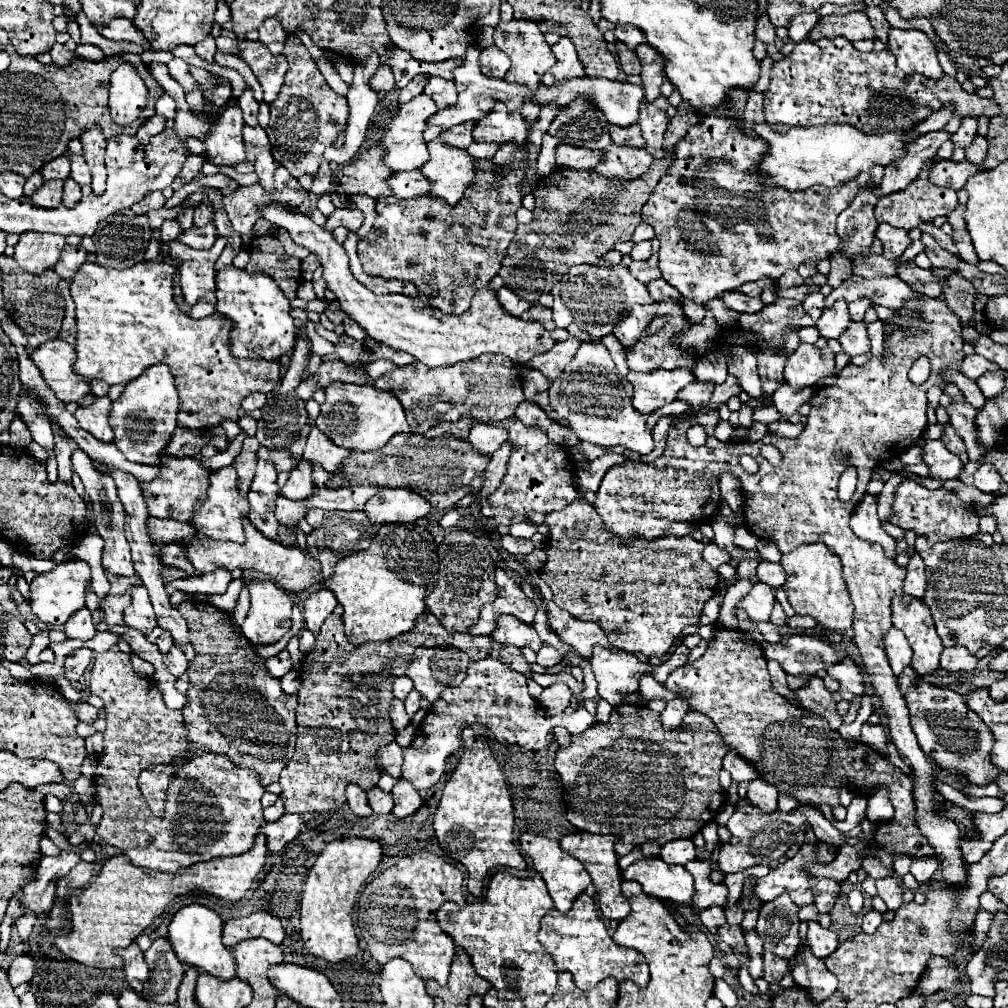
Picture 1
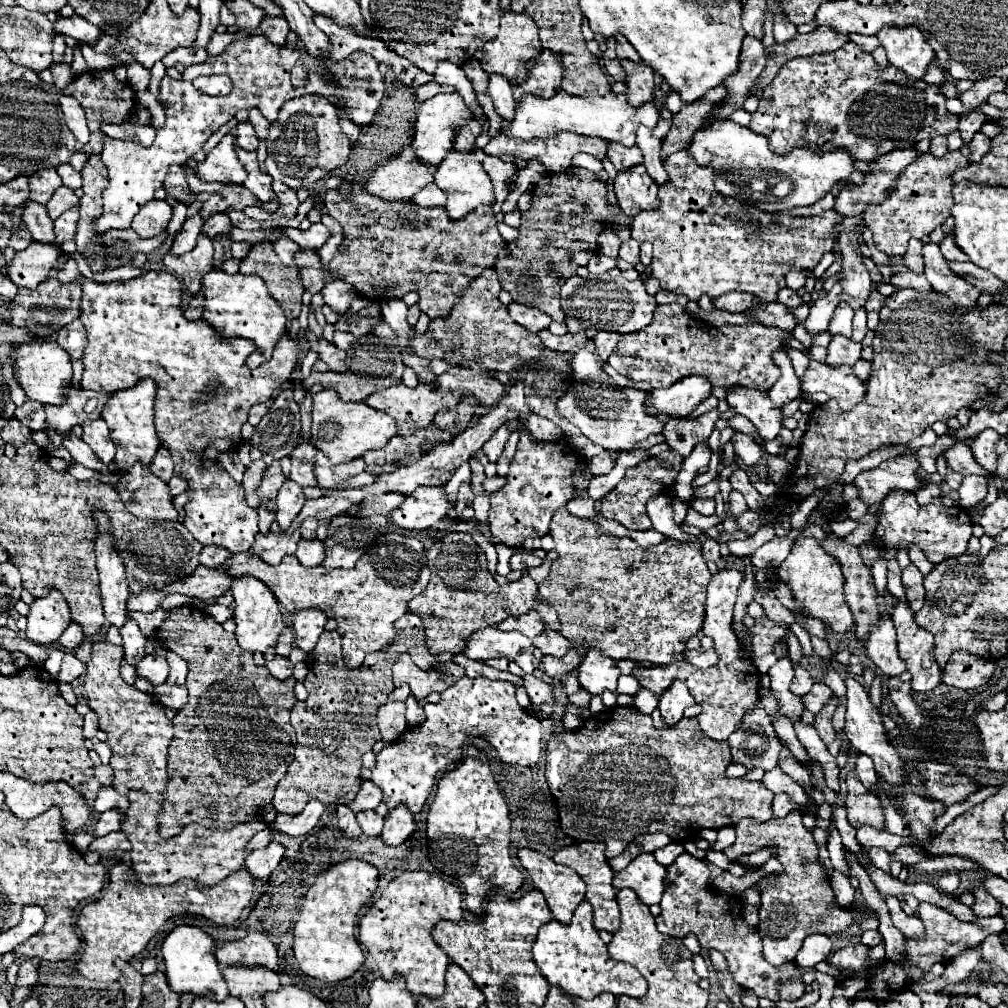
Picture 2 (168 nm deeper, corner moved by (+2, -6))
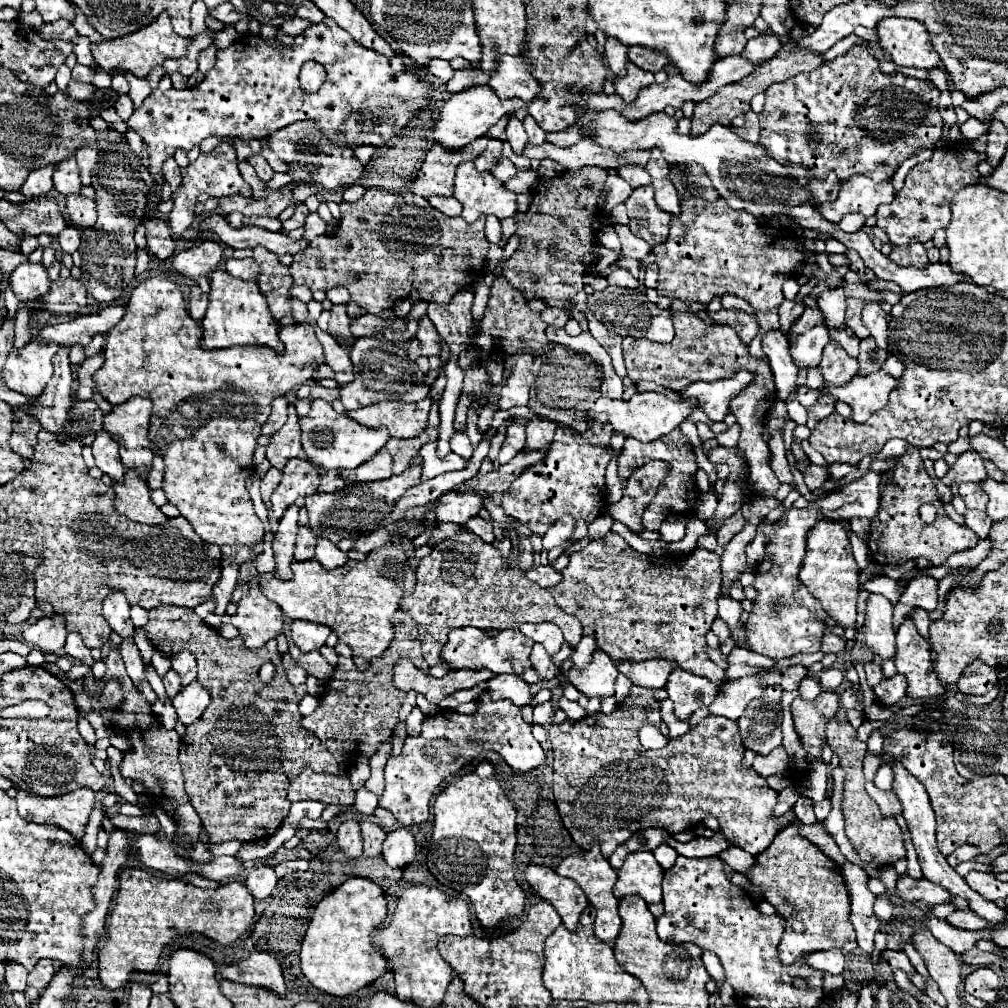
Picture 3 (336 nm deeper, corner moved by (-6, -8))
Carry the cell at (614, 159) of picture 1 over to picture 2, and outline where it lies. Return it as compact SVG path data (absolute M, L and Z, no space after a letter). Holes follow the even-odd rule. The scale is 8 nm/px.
M643 164L633 166L633 170L617 172L613 186L619 206L629 216L659 206L659 198L657 198L659 186L653 182L653 178L649 178Z

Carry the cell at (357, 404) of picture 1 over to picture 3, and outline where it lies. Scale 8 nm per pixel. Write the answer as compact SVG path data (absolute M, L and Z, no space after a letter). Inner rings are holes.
M313 400L309 414L305 418L299 418L299 424L301 424L301 444L305 450L305 460L323 470L357 468L363 462L371 460L371 456L375 456L375 452L379 452L389 440L385 428L377 430L365 428L355 420L351 420L349 416L337 414L325 400Z

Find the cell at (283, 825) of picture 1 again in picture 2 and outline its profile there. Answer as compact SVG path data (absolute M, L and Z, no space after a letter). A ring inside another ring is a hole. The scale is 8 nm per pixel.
M271 842L265 848L253 850L253 854L249 854L245 860L245 868L251 872L253 878L267 878L283 860L283 854L285 846L281 842Z

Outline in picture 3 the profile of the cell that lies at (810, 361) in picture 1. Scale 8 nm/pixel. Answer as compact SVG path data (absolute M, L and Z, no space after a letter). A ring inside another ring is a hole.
M883 370L869 376L855 376L849 384L839 388L825 386L829 394L837 396L853 408L855 422L865 422L873 412L881 410L887 404L889 392L893 392L893 388L897 388L897 380Z

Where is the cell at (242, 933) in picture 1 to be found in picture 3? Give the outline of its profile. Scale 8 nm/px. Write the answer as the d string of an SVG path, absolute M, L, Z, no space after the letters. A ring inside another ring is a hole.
M253 952L247 960L239 964L221 966L219 974L225 980L239 982L245 986L255 986L255 988L267 988L275 992L279 998L285 998L287 988L285 988L281 964L269 952Z

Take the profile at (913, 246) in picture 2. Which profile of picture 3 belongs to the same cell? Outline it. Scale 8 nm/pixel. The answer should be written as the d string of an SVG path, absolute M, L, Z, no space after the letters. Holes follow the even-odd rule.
M909 244L909 252L905 252L905 256L909 256L909 266L925 268L927 252L925 252L923 244Z

